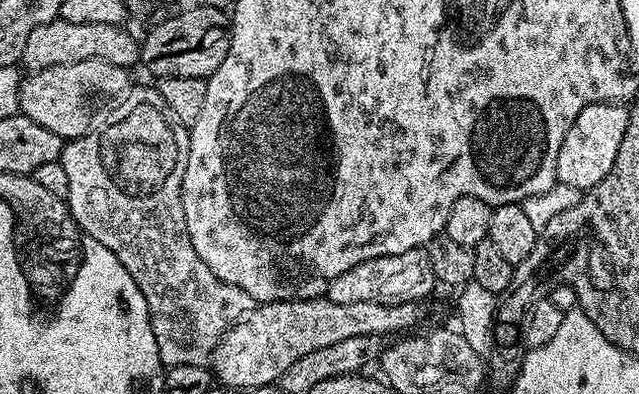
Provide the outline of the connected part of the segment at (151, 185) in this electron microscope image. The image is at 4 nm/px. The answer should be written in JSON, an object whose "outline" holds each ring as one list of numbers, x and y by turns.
{"outline":[[149,86,149,88,130,87,123,99,108,109,107,115,113,119,110,124,105,124,102,128,94,126,87,134,68,141,62,147,60,162,64,172,67,173,69,212,82,233,103,242,103,246,107,246,107,250,111,250,115,254,115,258,119,258,119,262,123,262,127,274,131,274,131,278,135,278,135,286,139,286,143,298,147,298,147,310,151,318,151,330,155,334,155,346,159,346,159,358,166,369,175,366,208,365,213,359,215,346,221,341,225,331,232,328,234,324,238,324,240,320,246,319,259,304,258,301,251,298,251,294,247,294,247,290,239,290,239,286,223,282,215,274,211,274,207,262,203,262,203,258,199,258,199,254,195,254,195,246,191,246,191,234,187,234,187,214,183,214,183,198,181,197,183,170,187,170,187,158,189,157,189,128,183,122,179,122,179,118,175,118,171,106,167,106,167,102,163,102,163,98,153,86]]}

